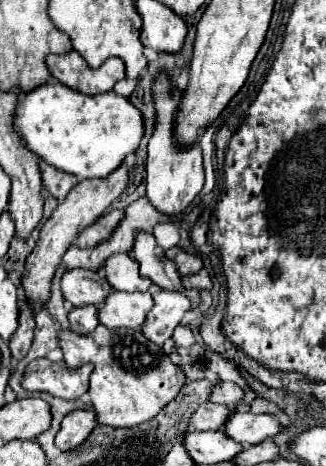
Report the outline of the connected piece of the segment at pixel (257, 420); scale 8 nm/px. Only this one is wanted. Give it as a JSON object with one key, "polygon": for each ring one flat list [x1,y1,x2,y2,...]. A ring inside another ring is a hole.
{"polygon":[[235,411,235,415,231,415,231,423,227,423,223,431,243,445,255,445,279,435,283,431,283,423,277,415,253,415]]}

